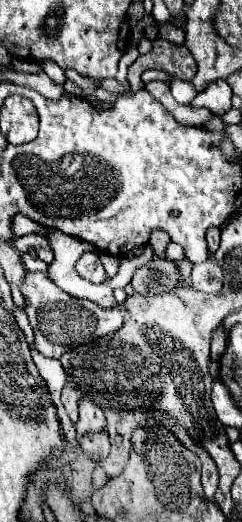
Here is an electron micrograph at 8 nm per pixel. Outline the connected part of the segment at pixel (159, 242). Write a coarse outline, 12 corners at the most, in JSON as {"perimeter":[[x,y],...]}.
{"perimeter":[[154,230],[150,246],[156,260],[164,260],[170,236],[164,230]]}

